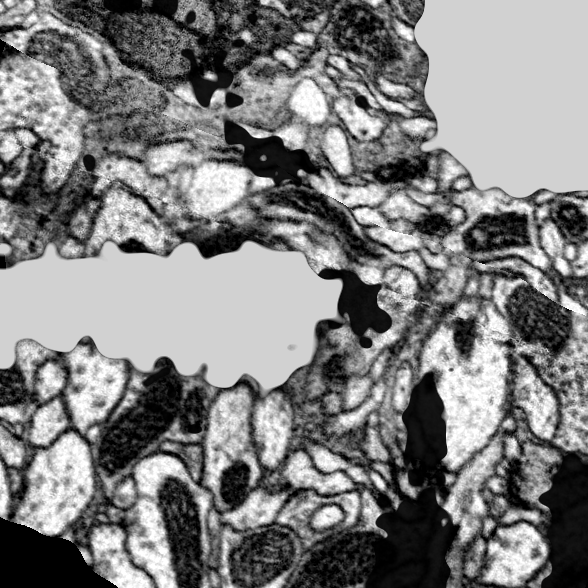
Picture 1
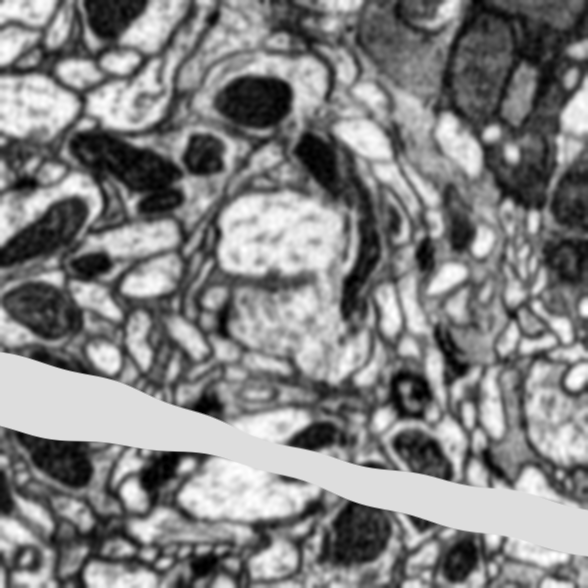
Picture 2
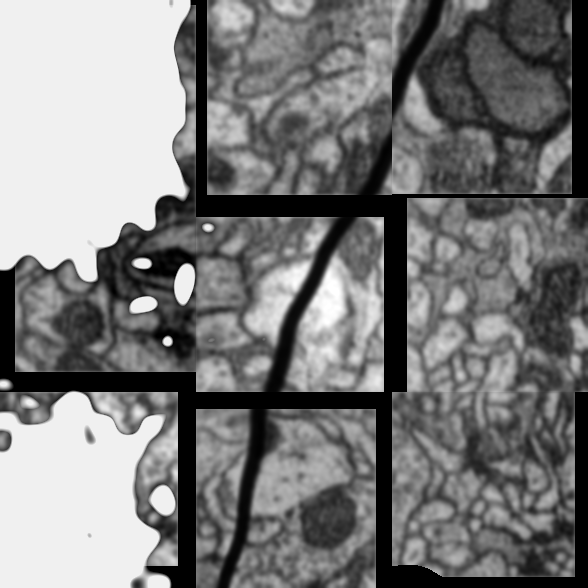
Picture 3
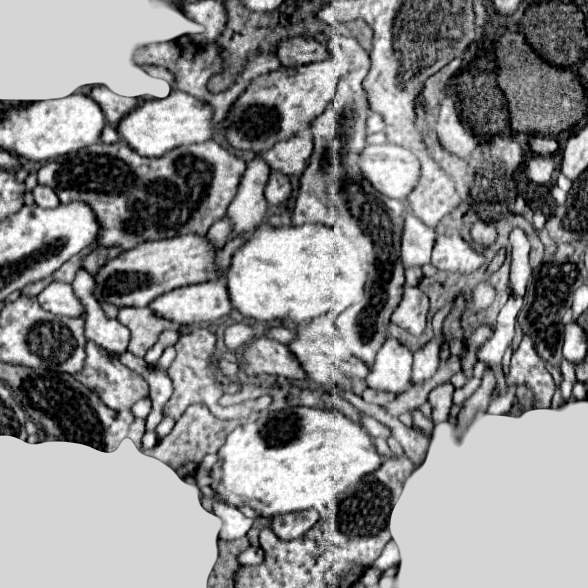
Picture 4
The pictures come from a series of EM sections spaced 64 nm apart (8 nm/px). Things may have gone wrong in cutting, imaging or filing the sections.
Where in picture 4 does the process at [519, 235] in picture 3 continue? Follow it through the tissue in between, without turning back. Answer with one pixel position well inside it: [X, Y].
[520, 269]

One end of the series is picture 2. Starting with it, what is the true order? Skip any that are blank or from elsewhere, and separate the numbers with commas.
2, 1, 4, 3

